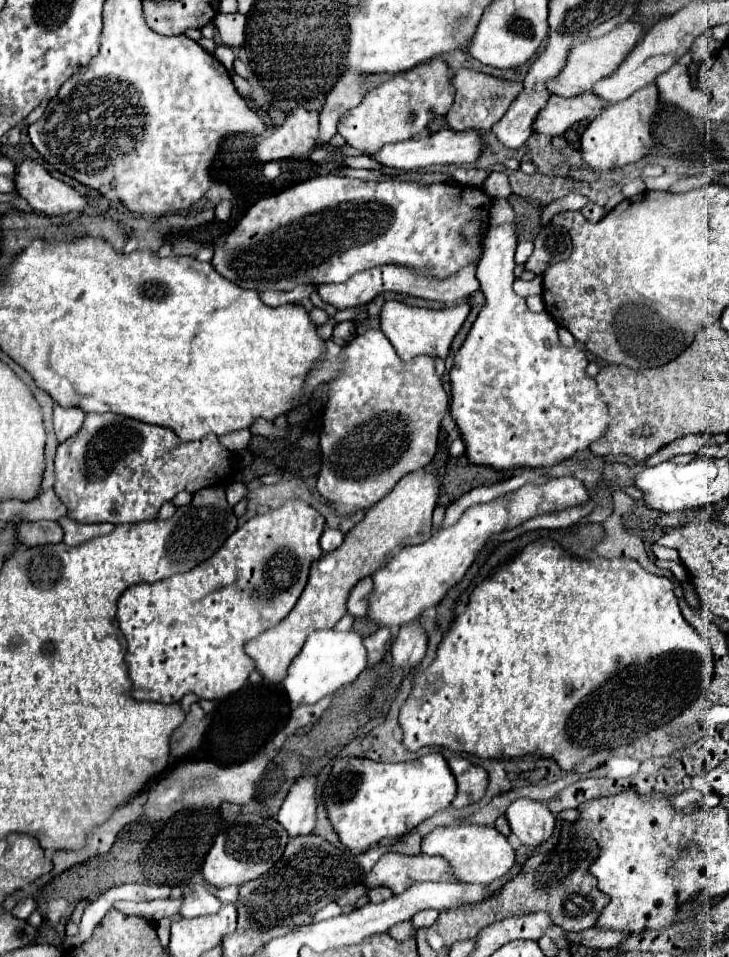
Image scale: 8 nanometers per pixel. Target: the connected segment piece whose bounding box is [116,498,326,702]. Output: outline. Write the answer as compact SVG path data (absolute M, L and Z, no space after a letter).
M288 500L284 502L280 508L276 510L270 510L262 516L254 516L252 520L248 520L244 526L240 526L204 564L198 564L196 568L188 570L188 572L182 572L182 574L174 574L166 580L160 580L160 582L140 582L140 584L134 584L130 588L124 590L124 594L120 596L118 600L118 624L120 624L120 630L128 642L128 652L126 652L126 666L128 666L128 674L130 674L130 680L132 680L132 698L134 700L154 700L154 702L180 702L180 698L188 692L194 692L198 698L206 698L206 700L216 700L216 698L222 698L222 696L228 696L236 690L240 690L244 686L244 682L248 680L248 674L254 670L254 662L252 658L244 652L244 642L256 638L260 632L276 626L292 608L294 604L298 602L306 582L308 582L308 574L310 574L310 564L314 560L318 560L322 556L322 548L320 548L320 536L324 532L324 516L320 512L316 512L310 504L306 504L304 500Z

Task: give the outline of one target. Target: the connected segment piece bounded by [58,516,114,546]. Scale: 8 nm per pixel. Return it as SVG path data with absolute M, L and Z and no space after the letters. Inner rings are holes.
M66 516L60 518L58 522L64 528L64 542L68 546L78 546L90 538L104 536L104 534L110 534L114 530L112 524L80 524L80 522L68 520Z

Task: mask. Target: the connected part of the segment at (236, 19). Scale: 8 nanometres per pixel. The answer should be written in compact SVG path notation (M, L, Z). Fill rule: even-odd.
M218 14L214 24L220 34L220 42L226 46L242 46L244 44L244 26L246 18L240 14Z

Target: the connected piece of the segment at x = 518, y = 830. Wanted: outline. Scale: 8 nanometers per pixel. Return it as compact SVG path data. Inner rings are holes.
M532 798L514 800L506 810L506 820L512 832L526 846L538 846L548 840L556 824L556 816L548 810L548 806Z

